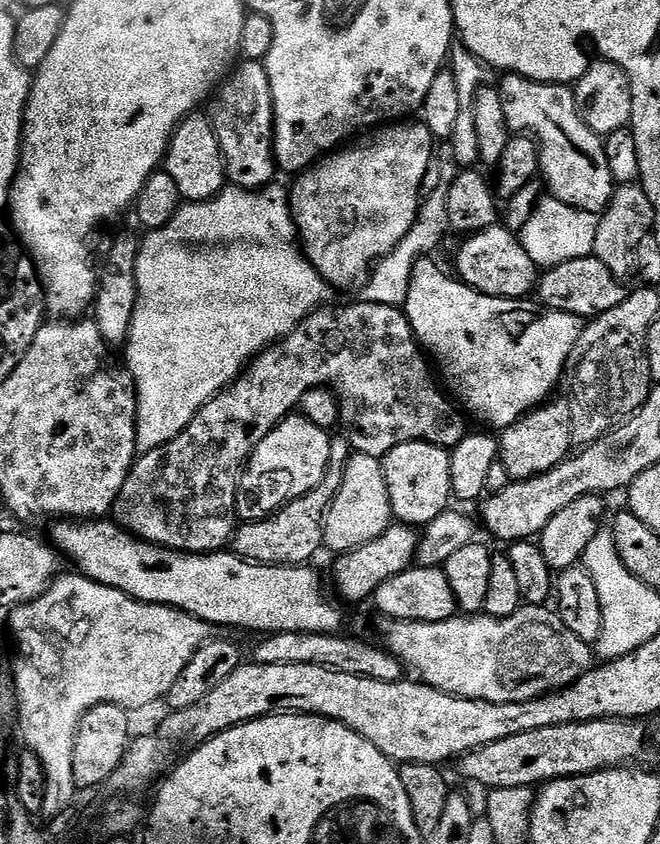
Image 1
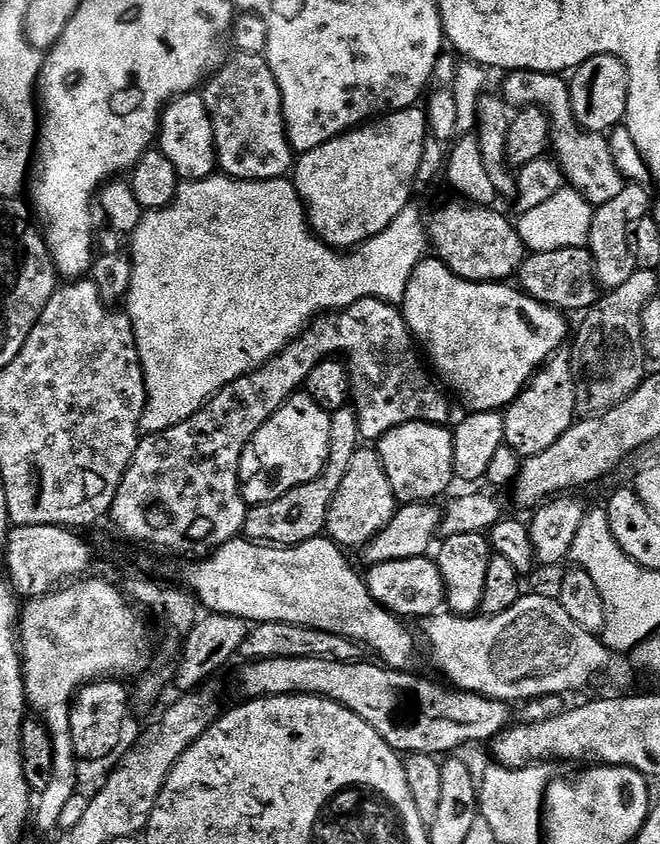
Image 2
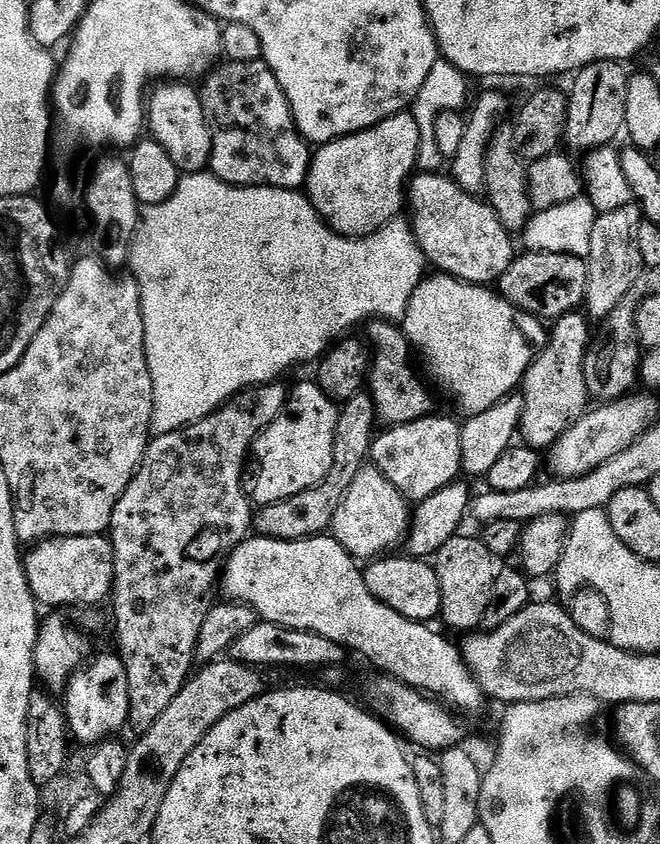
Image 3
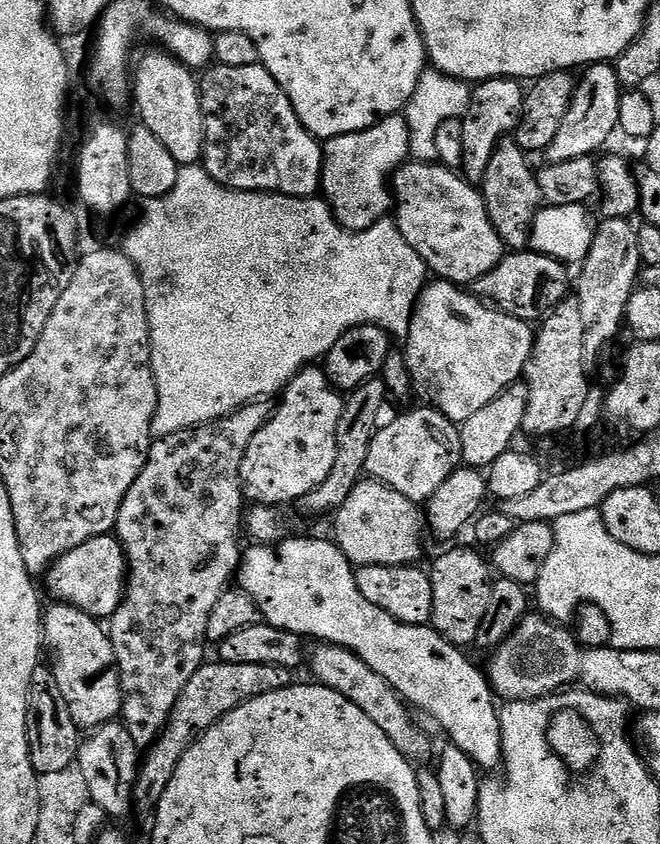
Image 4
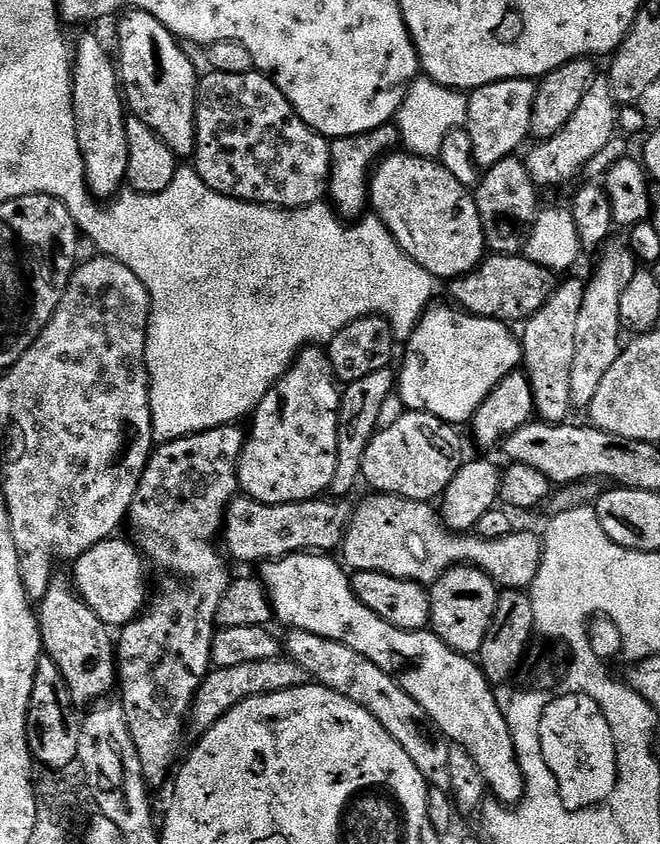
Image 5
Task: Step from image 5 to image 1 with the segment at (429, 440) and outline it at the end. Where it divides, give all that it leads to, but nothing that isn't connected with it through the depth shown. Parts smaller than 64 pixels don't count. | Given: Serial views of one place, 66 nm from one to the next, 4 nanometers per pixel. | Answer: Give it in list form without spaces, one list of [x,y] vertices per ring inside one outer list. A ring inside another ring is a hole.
[[[404,438],[396,443],[400,442],[382,456],[392,510],[397,517],[423,526],[449,507],[451,500],[448,499],[453,499],[450,478],[452,453],[447,447],[444,449],[440,444],[431,444],[428,438]]]

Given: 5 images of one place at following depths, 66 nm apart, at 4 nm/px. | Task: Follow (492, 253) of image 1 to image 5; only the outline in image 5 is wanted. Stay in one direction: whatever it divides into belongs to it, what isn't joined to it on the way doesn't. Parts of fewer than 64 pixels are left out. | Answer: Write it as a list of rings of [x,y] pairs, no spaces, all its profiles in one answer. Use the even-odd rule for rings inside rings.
[[[404,150],[385,155],[370,173],[368,198],[371,211],[390,230],[402,251],[414,258],[414,262],[418,262],[418,266],[422,266],[437,281],[451,282],[458,276],[474,271],[485,260],[484,227],[473,193],[435,159],[413,156]]]

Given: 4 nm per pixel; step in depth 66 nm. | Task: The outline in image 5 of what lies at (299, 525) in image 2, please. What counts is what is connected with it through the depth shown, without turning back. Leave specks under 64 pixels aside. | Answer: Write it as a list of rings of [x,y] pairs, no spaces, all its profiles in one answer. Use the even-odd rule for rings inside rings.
[[[391,367],[374,370],[374,374],[366,374],[366,378],[358,378],[353,384],[343,389],[340,398],[340,425],[338,426],[338,463],[334,470],[334,482],[330,492],[336,498],[351,497],[352,487],[361,483],[360,466],[366,452],[366,446],[372,441],[381,427],[380,415],[384,412],[384,403],[388,395],[393,395],[398,380]]]

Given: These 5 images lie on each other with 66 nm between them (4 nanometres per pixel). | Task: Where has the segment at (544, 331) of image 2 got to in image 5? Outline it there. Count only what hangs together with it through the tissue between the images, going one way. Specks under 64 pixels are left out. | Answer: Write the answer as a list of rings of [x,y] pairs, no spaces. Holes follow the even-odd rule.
[[[429,307],[420,317],[414,334],[403,345],[404,361],[398,368],[398,396],[409,412],[429,412],[453,426],[467,425],[472,416],[486,402],[490,390],[509,373],[517,371],[522,364],[522,344],[511,332],[509,325],[502,320],[491,320],[481,316],[471,316],[466,311],[448,308]]]

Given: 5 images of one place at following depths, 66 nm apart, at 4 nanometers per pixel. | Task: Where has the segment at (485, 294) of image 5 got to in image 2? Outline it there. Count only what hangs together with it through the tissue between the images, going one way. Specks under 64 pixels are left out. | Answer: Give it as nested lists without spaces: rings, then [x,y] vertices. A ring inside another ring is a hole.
[[[587,247],[531,253],[520,265],[518,284],[527,296],[532,296],[547,308],[559,308],[565,314],[583,313],[602,296],[602,289],[596,278],[596,264]]]

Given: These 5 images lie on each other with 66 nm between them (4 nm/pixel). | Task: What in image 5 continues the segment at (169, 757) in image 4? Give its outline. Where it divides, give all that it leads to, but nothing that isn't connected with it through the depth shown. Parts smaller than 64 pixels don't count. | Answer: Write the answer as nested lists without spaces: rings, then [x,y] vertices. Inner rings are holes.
[[[287,658],[266,662],[246,662],[243,666],[215,668],[204,677],[192,700],[186,717],[187,735],[192,736],[191,739],[199,739],[230,709],[244,700],[249,700],[252,696],[262,696],[265,692],[281,692],[291,688],[300,688],[303,684],[309,683],[309,680],[308,672]]]

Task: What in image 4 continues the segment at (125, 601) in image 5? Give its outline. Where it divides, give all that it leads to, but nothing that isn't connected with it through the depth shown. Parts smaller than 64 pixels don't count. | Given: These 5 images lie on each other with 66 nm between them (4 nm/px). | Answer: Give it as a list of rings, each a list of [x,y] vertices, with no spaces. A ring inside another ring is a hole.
[[[109,534],[90,538],[82,546],[62,554],[46,573],[48,588],[53,592],[55,599],[61,604],[69,604],[75,608],[80,608],[86,614],[96,617],[97,620],[107,621],[118,610],[118,606],[124,603],[126,595],[126,561],[124,559],[124,547],[115,535]]]

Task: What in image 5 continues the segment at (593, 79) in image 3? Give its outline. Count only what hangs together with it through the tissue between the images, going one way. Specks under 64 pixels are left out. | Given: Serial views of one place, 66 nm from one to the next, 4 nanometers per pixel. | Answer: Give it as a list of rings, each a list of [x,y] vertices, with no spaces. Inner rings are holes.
[[[598,78],[586,90],[586,98],[582,98],[582,102],[578,105],[578,110],[574,110],[574,118],[570,118],[570,122],[566,122],[566,126],[562,126],[562,130],[558,130],[558,134],[554,134],[554,138],[541,140],[531,145],[533,148],[529,150],[528,156],[526,155],[526,163],[528,165],[528,174],[532,181],[541,189],[544,189],[552,188],[555,184],[564,184],[567,180],[574,179],[576,175],[579,177],[590,158],[597,154],[598,150],[605,146],[606,142],[610,142],[613,136],[617,135],[618,116],[616,120],[616,111],[618,111],[618,105],[616,99],[612,97],[612,91],[607,79]]]

